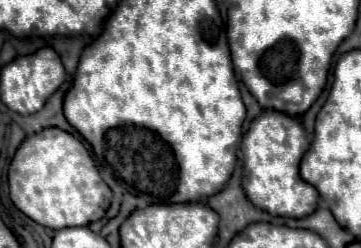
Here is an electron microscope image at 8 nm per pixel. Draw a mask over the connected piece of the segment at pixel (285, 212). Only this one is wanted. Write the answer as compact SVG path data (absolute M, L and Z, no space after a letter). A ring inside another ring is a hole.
M267 110L251 122L241 142L243 190L257 208L287 218L303 218L317 208L319 192L299 176L299 162L307 146L305 130L293 116Z

